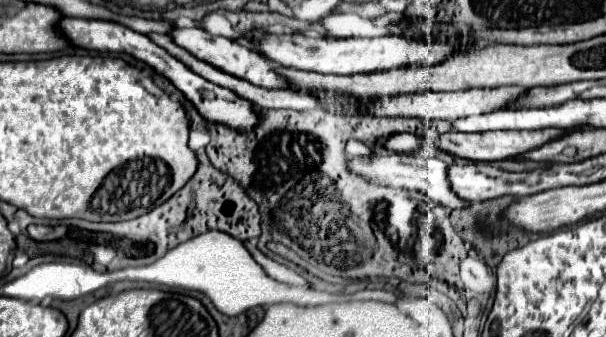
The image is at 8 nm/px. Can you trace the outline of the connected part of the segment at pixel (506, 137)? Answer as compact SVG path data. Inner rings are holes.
M544 128L536 132L512 132L512 130L496 130L496 132L478 132L478 134L464 134L464 132L446 132L438 140L438 148L444 152L450 152L454 156L474 160L474 162L492 162L492 160L504 160L504 158L518 158L534 148L540 148L548 144L550 140L556 140L558 136L564 136L564 130L560 128Z

